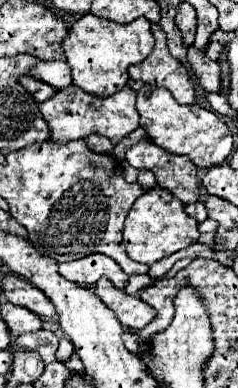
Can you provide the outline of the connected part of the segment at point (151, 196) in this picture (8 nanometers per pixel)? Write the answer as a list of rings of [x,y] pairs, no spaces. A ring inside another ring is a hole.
[[[158,186],[148,190],[144,196],[140,196],[134,202],[124,224],[124,246],[128,256],[134,262],[142,262],[148,266],[162,258],[168,258],[170,254],[182,248],[196,244],[198,236],[200,236],[198,222],[184,212],[184,204],[176,196],[172,196],[168,190]]]

